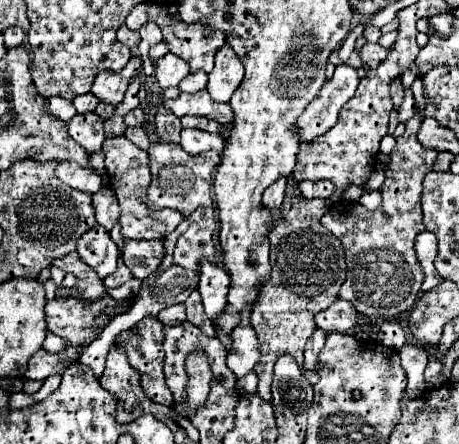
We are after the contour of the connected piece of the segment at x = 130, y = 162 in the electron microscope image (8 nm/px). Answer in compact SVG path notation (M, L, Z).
M111 137L103 143L105 151L105 165L107 175L111 181L111 187L119 199L119 223L121 223L121 235L125 239L165 239L185 217L179 211L173 209L161 209L161 211L149 211L147 209L147 187L151 183L149 173L149 155L147 151L135 147L127 137Z

